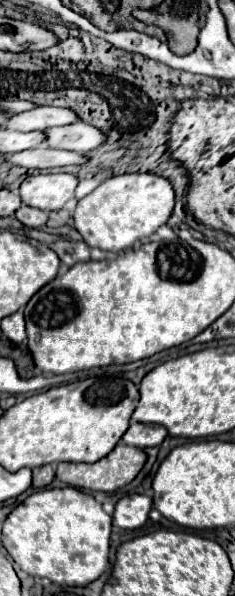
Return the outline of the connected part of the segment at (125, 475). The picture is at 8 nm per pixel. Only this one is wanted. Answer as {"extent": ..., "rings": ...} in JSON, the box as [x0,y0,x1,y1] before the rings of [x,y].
{"extent":[57,444,147,492],"rings":[[[117,444],[109,456],[95,464],[61,462],[57,466],[57,478],[75,488],[115,492],[127,486],[141,472],[145,462],[147,454],[141,448]]]}

